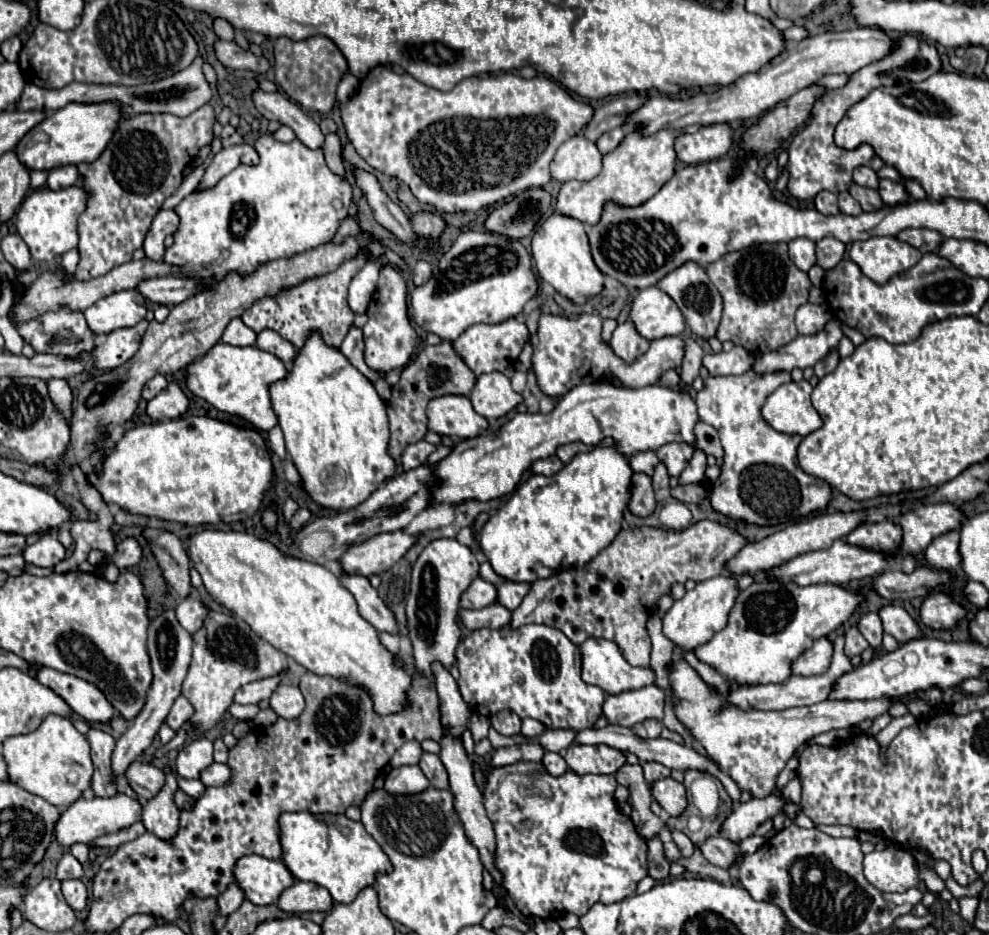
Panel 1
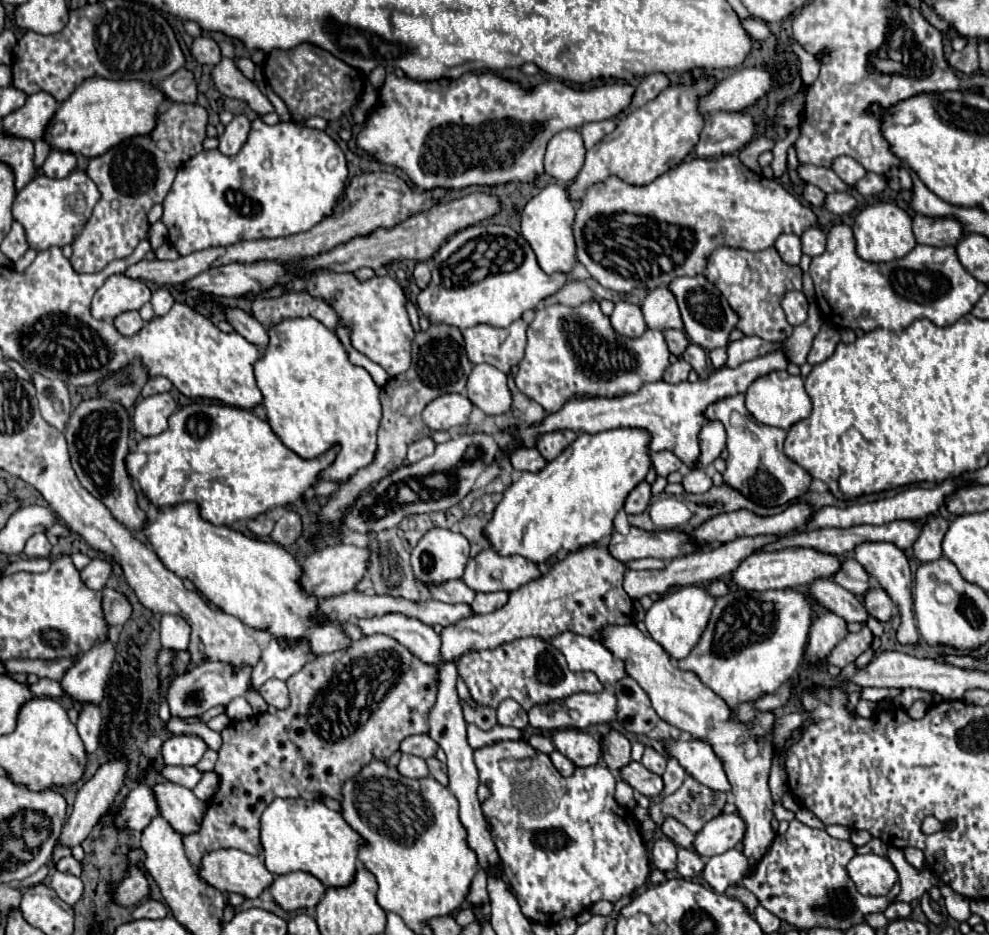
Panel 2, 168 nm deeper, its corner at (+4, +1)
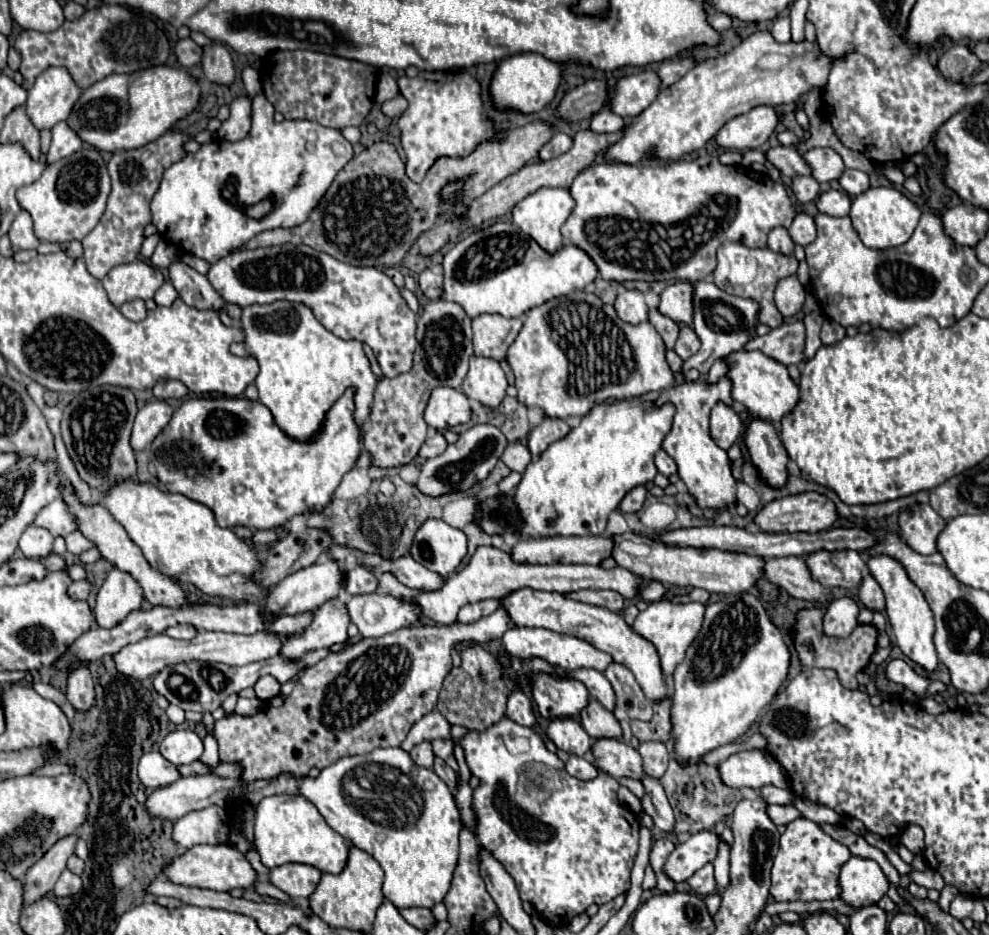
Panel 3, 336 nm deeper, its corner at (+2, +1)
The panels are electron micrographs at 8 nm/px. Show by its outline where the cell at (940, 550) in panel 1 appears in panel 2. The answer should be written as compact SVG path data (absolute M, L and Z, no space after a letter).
M929 515L927 521L921 525L921 533L917 541L913 543L913 555L925 563L939 559L941 553L941 541L945 537L945 531L949 527L949 521L939 515Z

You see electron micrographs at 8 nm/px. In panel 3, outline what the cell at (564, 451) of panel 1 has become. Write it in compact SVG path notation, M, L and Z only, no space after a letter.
M545 417L541 425L537 425L535 429L531 429L527 447L533 453L533 457L539 457L551 443L563 439L569 431L571 431L571 427L563 419Z

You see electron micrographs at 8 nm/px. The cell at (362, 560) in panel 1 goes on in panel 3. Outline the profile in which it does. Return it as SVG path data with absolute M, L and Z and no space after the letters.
M325 559L321 563L313 563L305 569L299 569L285 577L279 585L271 589L267 595L267 609L283 609L283 613L301 613L303 609L317 609L323 603L335 599L345 587L345 569L337 559Z

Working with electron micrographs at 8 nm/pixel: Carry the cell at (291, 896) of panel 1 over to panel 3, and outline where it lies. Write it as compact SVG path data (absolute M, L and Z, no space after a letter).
M291 863L271 871L271 883L279 887L283 893L287 893L289 897L309 899L317 889L319 881L321 881L321 873L311 865Z

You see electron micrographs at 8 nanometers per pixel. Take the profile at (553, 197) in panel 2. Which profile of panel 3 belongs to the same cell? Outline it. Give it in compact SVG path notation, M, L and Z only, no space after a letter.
M543 187L537 193L525 197L523 201L519 201L513 207L513 223L527 233L531 239L535 239L539 243L539 247L543 247L547 253L557 253L563 247L563 237L561 237L561 225L567 221L567 217L571 215L575 207L575 201L571 197L571 193L567 189L551 189L551 187Z

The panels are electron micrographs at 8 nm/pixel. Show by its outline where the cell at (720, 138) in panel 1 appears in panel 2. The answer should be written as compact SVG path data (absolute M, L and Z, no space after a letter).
M717 111L707 117L705 129L701 133L701 139L695 147L697 157L721 157L721 155L731 155L743 149L753 137L755 137L757 125L753 117L747 111Z

